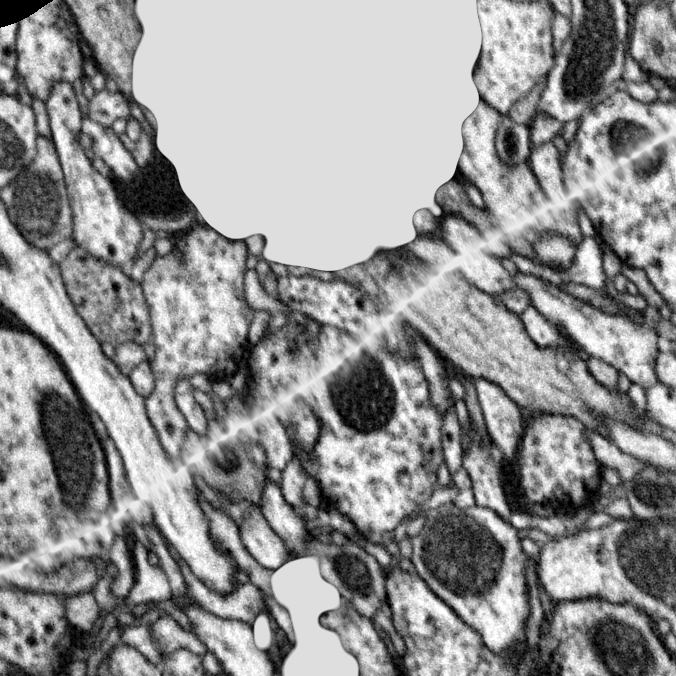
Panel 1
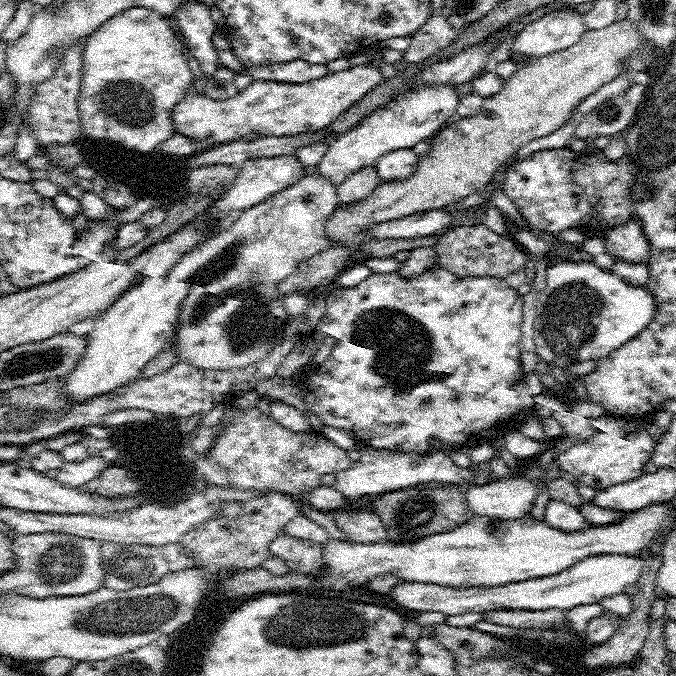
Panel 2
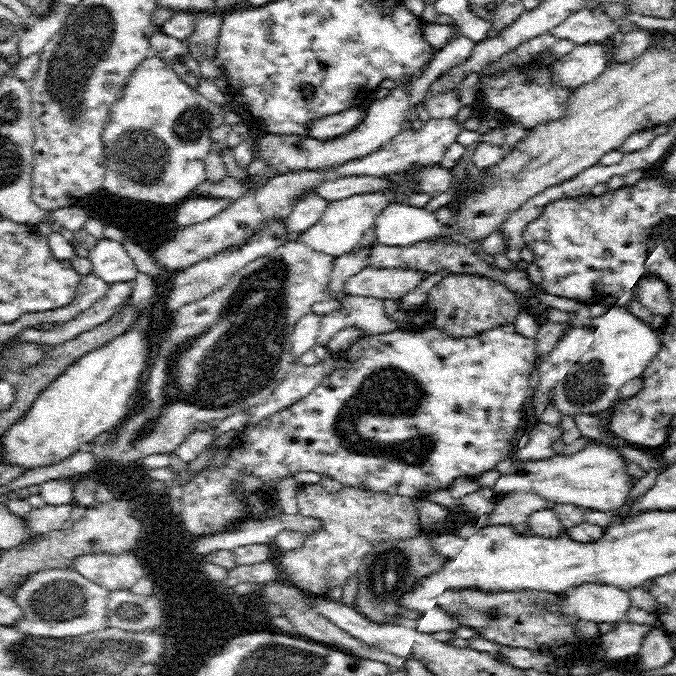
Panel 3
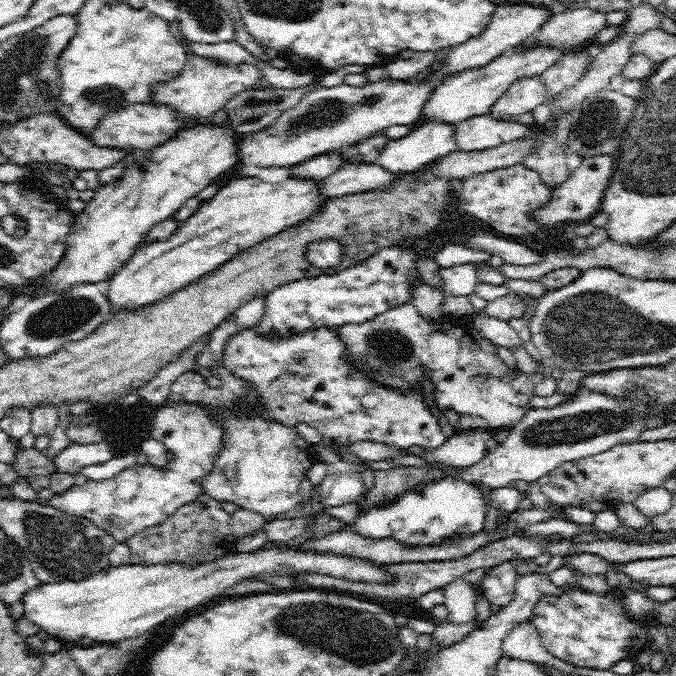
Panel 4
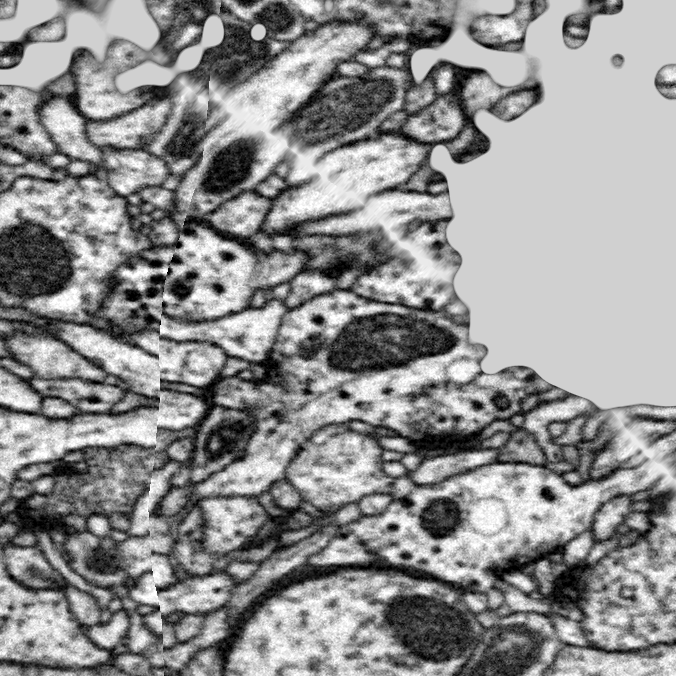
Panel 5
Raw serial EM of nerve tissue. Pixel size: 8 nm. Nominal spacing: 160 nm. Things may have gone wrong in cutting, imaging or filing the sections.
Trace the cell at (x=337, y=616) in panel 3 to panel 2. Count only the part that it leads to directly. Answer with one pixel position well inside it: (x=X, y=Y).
(x=590, y=582)

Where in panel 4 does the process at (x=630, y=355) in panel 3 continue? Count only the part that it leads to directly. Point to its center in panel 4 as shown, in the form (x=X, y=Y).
(x=604, y=322)

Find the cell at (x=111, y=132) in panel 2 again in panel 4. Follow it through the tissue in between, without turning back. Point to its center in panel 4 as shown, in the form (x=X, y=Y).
(x=118, y=55)

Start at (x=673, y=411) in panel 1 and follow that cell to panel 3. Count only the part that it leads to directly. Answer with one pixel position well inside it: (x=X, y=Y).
(x=585, y=64)

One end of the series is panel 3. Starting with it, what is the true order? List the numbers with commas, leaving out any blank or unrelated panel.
3, 2, 1, 4, 5

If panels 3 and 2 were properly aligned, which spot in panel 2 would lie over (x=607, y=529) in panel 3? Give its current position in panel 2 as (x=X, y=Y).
(x=613, y=512)

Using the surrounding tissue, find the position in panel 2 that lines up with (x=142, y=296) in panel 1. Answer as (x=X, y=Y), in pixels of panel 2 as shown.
(x=239, y=498)

